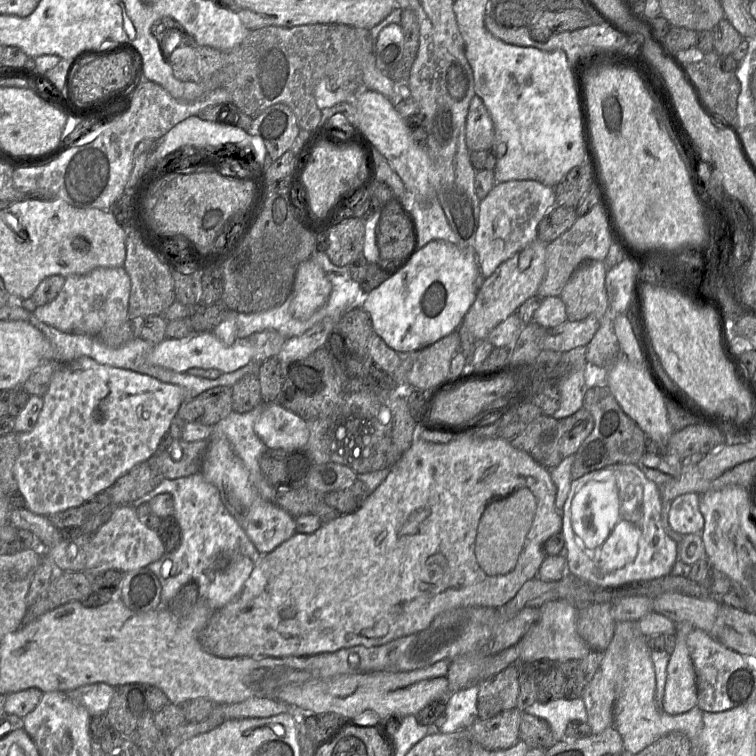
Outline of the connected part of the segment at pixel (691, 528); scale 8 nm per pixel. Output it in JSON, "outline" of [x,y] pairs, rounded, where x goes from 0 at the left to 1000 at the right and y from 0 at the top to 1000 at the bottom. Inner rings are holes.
{"outline":[[[907,652],[889,664],[876,663],[876,693],[894,718],[905,709],[927,706],[931,685],[925,671],[925,653]]]}

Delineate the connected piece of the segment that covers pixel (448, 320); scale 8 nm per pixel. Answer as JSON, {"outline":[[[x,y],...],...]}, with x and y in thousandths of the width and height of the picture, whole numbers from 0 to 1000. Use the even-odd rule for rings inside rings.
{"outline":[[[574,317],[553,328],[534,353],[526,354],[503,378],[483,389],[479,409],[489,418],[495,440],[517,462],[526,467],[556,463],[606,437],[630,396],[632,364],[635,354],[627,328],[626,332],[616,332],[606,323]]]}

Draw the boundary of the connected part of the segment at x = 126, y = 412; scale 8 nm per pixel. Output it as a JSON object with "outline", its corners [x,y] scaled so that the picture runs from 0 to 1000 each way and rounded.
{"outline":[[[106,472],[89,480],[75,480],[63,516],[54,526],[57,537],[46,563],[40,570],[24,575],[24,602],[17,615],[16,628],[19,673],[29,672],[44,681],[63,685],[90,673],[108,669],[128,653],[143,648],[179,615],[201,607],[209,598],[213,583],[222,574],[231,552],[235,553],[234,546],[241,533],[247,528],[247,519],[238,511],[213,505],[196,496],[132,481],[118,472]]]}

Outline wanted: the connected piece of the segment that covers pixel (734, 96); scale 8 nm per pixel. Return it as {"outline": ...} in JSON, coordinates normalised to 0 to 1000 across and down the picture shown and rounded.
{"outline":[[[933,79],[910,85],[909,94],[938,144],[976,169],[975,142],[980,115],[972,98],[938,86]]]}

